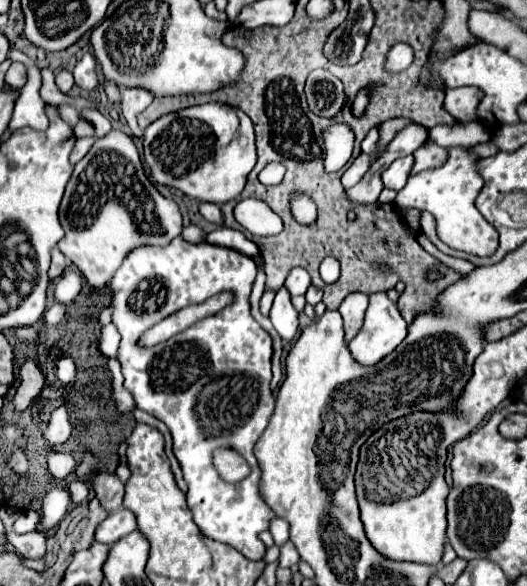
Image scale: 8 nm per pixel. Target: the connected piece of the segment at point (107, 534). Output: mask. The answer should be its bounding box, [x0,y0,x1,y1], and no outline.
[95,509,137,545]

